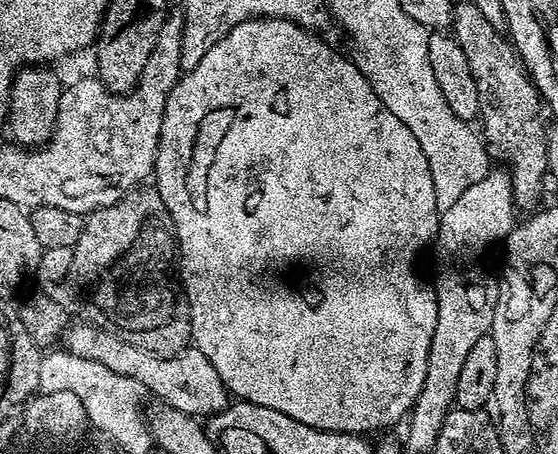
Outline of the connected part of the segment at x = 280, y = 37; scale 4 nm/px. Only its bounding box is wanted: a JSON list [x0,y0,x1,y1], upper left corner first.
[153,17,441,436]

